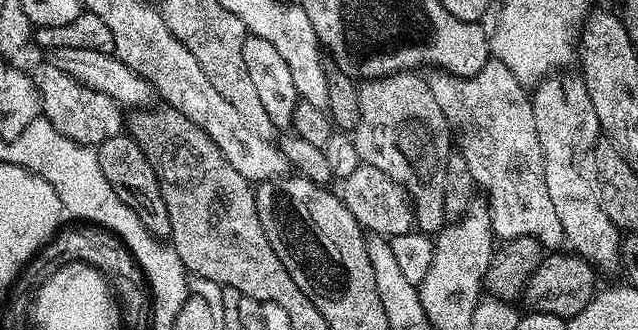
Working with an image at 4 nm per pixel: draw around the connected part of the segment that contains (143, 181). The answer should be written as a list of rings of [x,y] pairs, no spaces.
[[[122,135],[107,139],[102,145],[96,146],[96,150],[97,168],[105,176],[105,181],[111,183],[114,194],[122,205],[137,214],[137,219],[145,224],[150,234],[164,234],[169,227],[169,216],[163,203],[161,184],[151,163],[147,163],[147,155],[143,155],[139,143],[135,143],[133,137]]]

